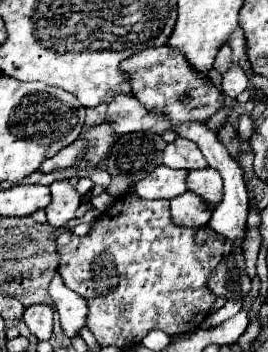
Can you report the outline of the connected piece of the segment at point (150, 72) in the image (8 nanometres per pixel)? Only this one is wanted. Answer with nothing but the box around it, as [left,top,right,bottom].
[119,45,223,123]

